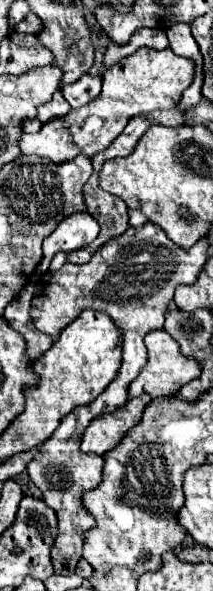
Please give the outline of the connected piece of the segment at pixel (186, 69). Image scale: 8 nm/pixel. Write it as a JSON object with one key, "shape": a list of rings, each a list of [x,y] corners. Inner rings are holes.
{"shape":[[[141,47],[133,55],[115,63],[115,67],[107,67],[103,71],[103,89],[99,99],[87,103],[79,111],[71,111],[63,119],[51,119],[51,123],[43,123],[37,133],[23,133],[19,139],[19,147],[23,155],[39,155],[49,157],[53,163],[65,163],[77,155],[95,155],[103,151],[127,125],[127,121],[139,113],[149,113],[155,109],[171,109],[179,103],[181,93],[193,81],[191,59],[183,59],[175,55],[171,49],[149,49]]]}

